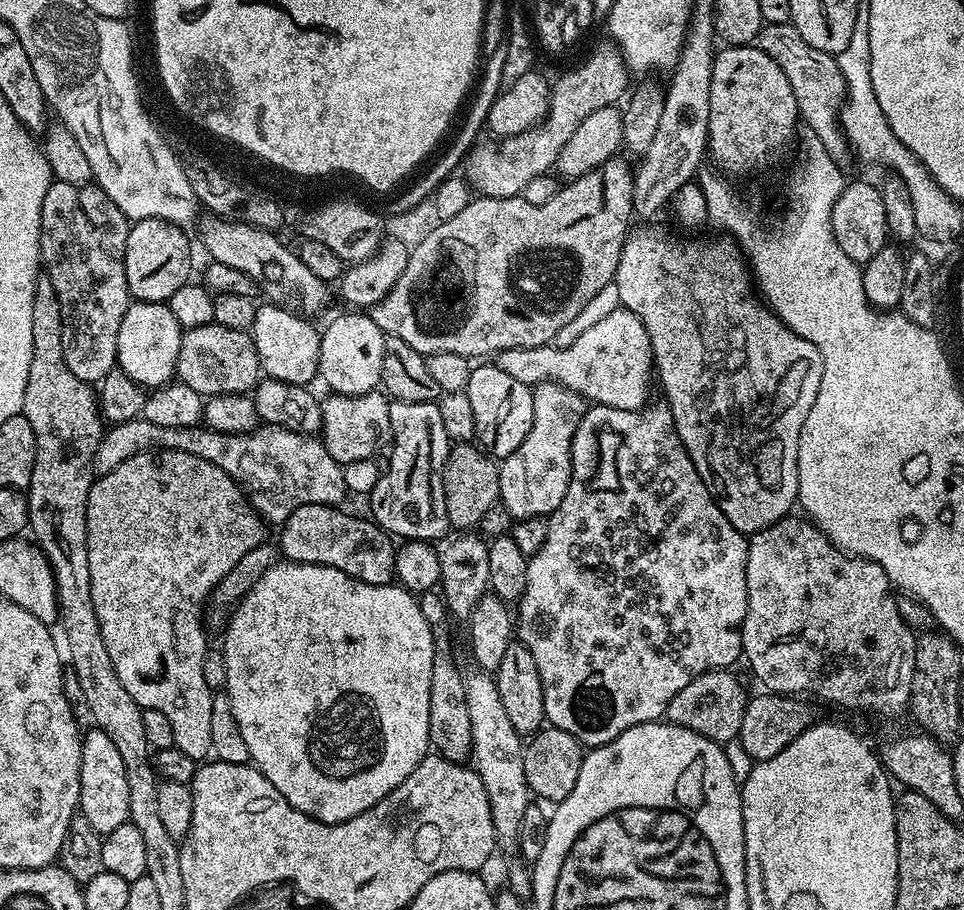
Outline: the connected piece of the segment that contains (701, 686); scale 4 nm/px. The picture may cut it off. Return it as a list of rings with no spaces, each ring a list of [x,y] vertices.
[[[717,670],[704,672],[693,678],[690,686],[678,690],[678,694],[670,698],[666,713],[667,723],[677,724],[686,730],[694,730],[721,746],[737,739],[739,727],[742,724],[746,695],[744,696],[744,688],[734,673],[735,671],[732,670]]]

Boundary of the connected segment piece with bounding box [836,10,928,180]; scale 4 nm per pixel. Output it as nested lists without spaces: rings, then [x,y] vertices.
[[[861,10],[856,13],[854,34],[846,50],[836,57],[842,70],[842,78],[848,87],[844,109],[840,112],[840,126],[844,129],[844,137],[849,142],[851,151],[856,152],[864,160],[873,160],[876,164],[885,164],[885,169],[901,176],[904,180],[925,176],[926,166],[916,159],[916,155],[890,130],[890,122],[886,122],[886,114],[882,114],[882,106],[878,106],[878,98],[874,98],[874,82],[870,82],[870,34],[868,33],[868,14]]]

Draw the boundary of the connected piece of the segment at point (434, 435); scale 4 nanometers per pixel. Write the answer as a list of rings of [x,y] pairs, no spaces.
[[[392,400],[388,409],[392,453],[388,456],[388,469],[377,478],[372,488],[371,519],[389,536],[401,541],[443,541],[450,532],[444,501],[444,467],[450,441],[442,424],[439,406],[436,402]]]

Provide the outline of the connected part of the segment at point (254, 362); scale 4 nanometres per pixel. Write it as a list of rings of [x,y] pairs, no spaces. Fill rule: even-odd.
[[[215,322],[187,329],[182,335],[175,379],[190,386],[190,390],[198,390],[198,394],[205,398],[251,393],[262,379],[260,359],[251,335]]]

